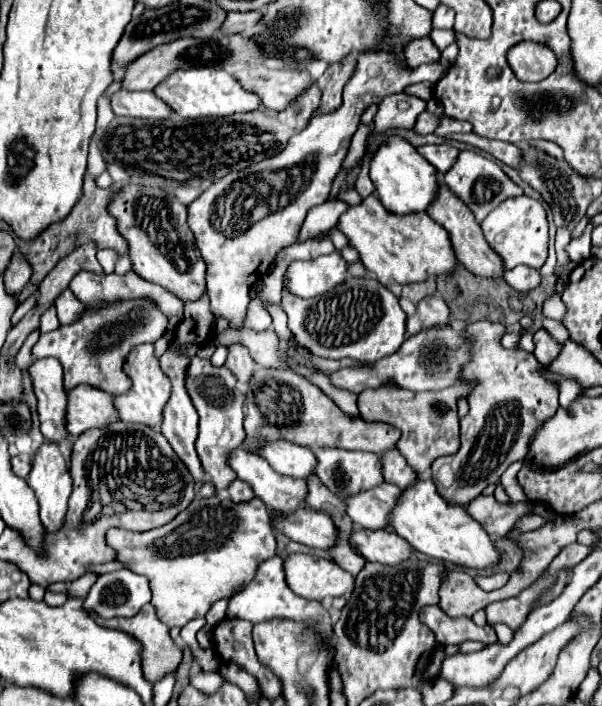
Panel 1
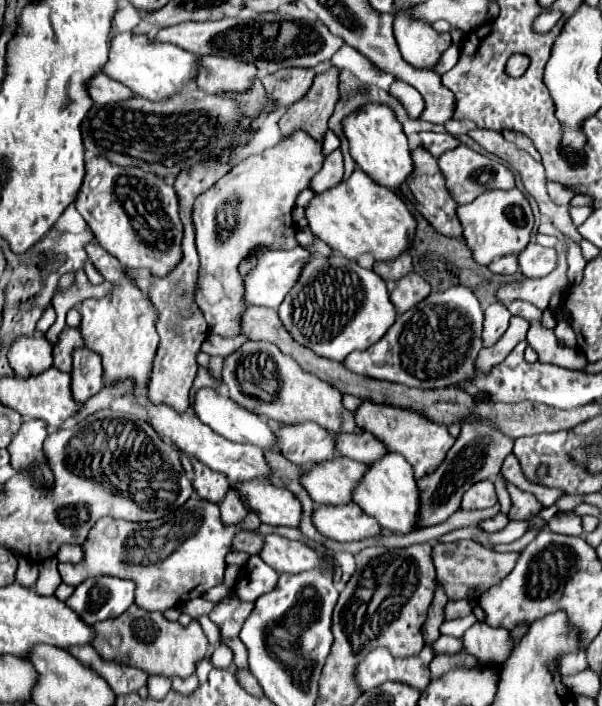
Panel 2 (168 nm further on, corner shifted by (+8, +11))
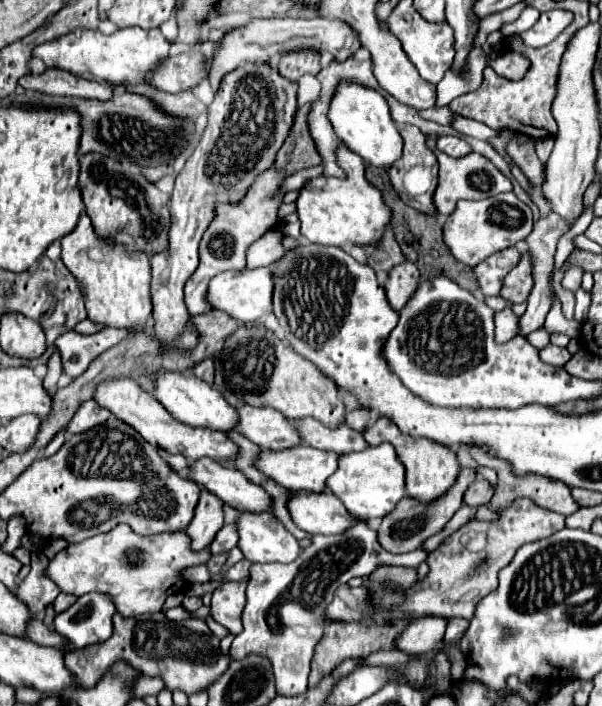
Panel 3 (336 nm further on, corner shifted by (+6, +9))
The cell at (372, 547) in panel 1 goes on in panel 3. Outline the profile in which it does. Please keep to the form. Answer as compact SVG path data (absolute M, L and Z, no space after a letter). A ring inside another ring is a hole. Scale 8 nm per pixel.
M292 492L288 502L292 520L298 528L314 534L342 534L358 522L350 512L344 510L342 502L328 492L310 494L310 492Z

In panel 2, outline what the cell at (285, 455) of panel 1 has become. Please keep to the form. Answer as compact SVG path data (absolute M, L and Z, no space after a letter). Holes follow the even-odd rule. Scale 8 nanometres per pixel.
M200 388L200 390L196 390L190 408L192 408L194 416L200 418L200 422L204 422L216 434L220 434L220 436L224 436L228 440L256 444L260 448L274 448L274 444L272 444L272 428L268 428L268 422L264 422L262 418L258 418L254 412L248 412L240 404L232 402L228 396L222 396L214 388Z

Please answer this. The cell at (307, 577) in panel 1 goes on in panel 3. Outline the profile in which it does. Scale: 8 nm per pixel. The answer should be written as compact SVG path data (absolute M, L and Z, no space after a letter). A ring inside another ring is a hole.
M240 514L238 520L238 546L244 558L252 564L280 562L288 564L302 552L300 542L274 518L272 514Z

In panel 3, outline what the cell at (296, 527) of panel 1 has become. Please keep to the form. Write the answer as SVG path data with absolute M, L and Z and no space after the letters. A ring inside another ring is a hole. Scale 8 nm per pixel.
M202 458L190 464L192 480L204 484L206 490L216 494L224 504L238 512L272 512L270 496L262 486L252 484L242 472L232 466L218 464L210 458Z

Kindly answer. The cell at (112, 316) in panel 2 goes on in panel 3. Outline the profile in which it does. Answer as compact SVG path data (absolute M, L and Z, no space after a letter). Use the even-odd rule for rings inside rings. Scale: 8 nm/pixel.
M82 212L78 226L66 238L62 238L62 262L78 280L84 280L86 310L90 322L102 324L106 328L130 330L130 336L140 334L142 330L148 328L148 320L152 318L152 296L150 296L150 258L144 252L126 252L122 246L114 244L110 246L110 242L100 240L94 234L90 218Z

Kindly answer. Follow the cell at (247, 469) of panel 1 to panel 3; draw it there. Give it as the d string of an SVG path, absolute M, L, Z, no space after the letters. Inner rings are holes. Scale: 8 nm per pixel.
M116 378L116 380L106 380L98 386L94 400L108 408L116 418L120 418L122 422L134 426L134 430L152 446L158 446L170 454L182 454L188 460L196 462L198 458L212 458L218 462L232 462L238 454L240 448L236 442L230 442L226 432L216 432L216 430L208 430L208 428L194 428L188 426L184 422L178 422L152 394L144 392L136 380L130 378Z

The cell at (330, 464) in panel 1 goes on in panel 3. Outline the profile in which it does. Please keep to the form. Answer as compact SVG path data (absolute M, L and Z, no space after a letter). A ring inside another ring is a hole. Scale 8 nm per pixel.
M242 404L238 406L238 414L240 422L236 430L264 450L286 450L302 444L296 424L286 420L278 410Z

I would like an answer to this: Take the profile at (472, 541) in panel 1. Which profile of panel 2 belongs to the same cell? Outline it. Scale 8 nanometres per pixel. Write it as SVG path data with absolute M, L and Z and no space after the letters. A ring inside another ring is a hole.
M386 452L380 460L368 464L366 474L352 490L352 502L356 502L368 516L376 518L382 528L388 528L396 534L412 532L418 516L418 488L412 476L412 466L404 460L404 456Z

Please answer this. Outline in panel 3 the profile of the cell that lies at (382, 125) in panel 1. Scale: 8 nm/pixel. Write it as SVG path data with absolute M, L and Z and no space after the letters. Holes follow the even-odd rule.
M448 106L444 108L428 108L428 110L420 110L418 112L424 120L432 120L436 124L442 124L442 126L450 126L450 120L452 120L452 110Z

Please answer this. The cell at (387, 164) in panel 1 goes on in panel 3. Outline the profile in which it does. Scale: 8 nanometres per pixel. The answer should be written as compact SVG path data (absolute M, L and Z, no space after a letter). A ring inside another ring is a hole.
M342 82L338 86L334 98L332 98L328 118L334 124L334 132L338 134L338 138L354 154L364 158L364 162L368 162L376 168L388 170L402 156L402 146L404 146L402 136L400 136L400 132L398 132L398 128L390 116L388 102L376 90L364 88L360 84Z

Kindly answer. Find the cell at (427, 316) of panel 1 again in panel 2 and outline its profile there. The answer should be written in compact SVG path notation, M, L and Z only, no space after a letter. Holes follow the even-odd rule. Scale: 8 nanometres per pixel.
M410 272L396 282L396 288L390 292L390 300L396 306L398 314L404 314L408 308L424 300L424 296L428 296L428 290L430 284L424 278L420 278L416 272Z

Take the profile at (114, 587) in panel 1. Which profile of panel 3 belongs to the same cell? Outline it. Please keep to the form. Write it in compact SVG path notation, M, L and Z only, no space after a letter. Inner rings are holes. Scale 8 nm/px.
M84 594L68 610L56 614L56 630L68 638L68 650L102 642L112 636L114 604L106 594Z

